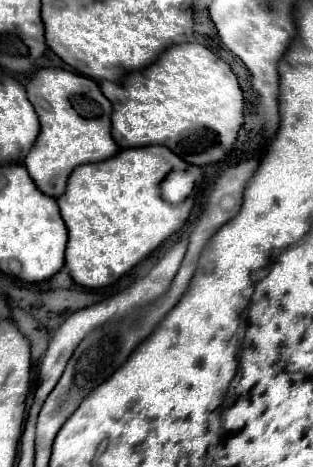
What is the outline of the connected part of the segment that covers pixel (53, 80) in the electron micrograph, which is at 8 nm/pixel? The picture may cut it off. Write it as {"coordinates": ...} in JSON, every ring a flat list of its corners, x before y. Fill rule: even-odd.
{"coordinates":[[41,68,31,76,27,96,39,116,41,134,25,158,25,168,43,194,59,198,65,192,69,174,77,166,103,162,119,152,111,138,109,120,113,108,95,80,61,68],[79,112,89,112,89,118,83,118]]}

